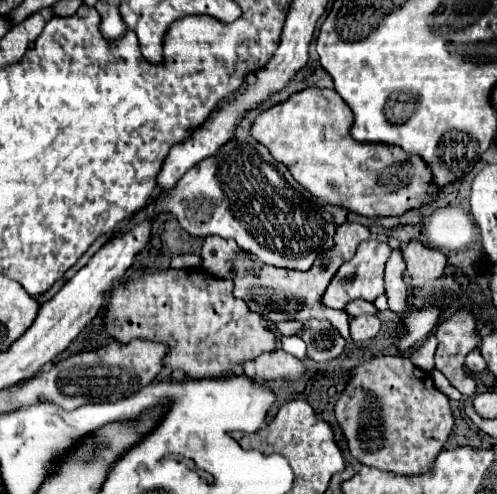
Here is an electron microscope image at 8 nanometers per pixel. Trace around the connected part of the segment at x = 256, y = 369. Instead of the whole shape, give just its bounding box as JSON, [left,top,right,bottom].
[244,350,306,382]

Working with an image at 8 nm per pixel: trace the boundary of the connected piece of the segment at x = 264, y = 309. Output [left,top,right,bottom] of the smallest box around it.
[202,222,370,344]

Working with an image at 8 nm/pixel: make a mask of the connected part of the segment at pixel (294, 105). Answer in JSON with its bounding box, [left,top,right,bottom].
[250,86,438,218]

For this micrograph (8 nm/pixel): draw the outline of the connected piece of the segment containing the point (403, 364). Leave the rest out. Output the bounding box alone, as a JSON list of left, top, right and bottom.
[334,354,454,476]

